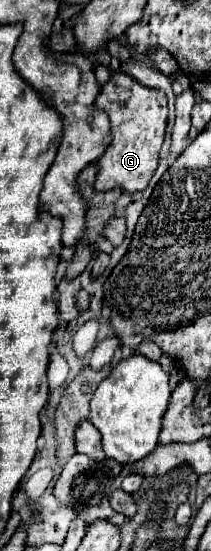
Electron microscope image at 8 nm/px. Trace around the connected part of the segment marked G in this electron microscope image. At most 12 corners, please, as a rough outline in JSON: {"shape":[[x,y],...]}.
{"shape":[[113,73],[95,107],[111,121],[95,189],[133,195],[153,177],[167,99]]}

